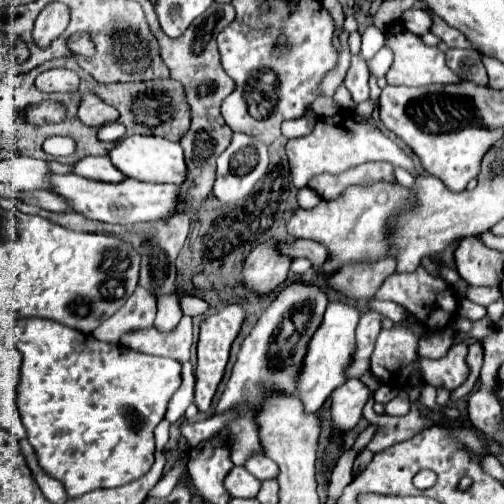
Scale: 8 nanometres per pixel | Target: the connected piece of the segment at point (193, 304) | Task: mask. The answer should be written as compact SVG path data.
M181 296L181 312L183 316L203 316L207 310L211 308L211 304L207 304L201 298L191 298L191 296Z

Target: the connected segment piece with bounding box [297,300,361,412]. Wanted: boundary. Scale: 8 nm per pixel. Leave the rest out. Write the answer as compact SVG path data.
M339 300L329 302L323 324L319 326L319 330L315 332L315 336L309 344L307 356L303 360L303 370L301 370L299 382L297 382L301 400L307 408L307 412L317 412L325 404L329 394L347 380L345 370L349 368L353 352L355 352L355 328L359 324L359 318L361 318L361 312L355 306L339 302Z

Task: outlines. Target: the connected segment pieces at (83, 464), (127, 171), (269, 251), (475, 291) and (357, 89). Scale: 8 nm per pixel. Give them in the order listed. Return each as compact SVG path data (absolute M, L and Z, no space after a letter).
M21 318L21 320L17 320L17 324L7 332L7 344L13 344L23 352L23 368L21 368L21 384L19 384L19 392L17 392L17 404L19 404L19 410L21 410L23 424L29 432L29 442L37 452L37 460L39 460L41 468L47 474L55 476L57 480L61 480L65 484L69 498L81 496L81 490L117 488L117 486L133 482L133 480L137 480L137 478L141 478L149 472L149 468L153 464L153 448L155 448L153 430L165 418L167 404L169 404L173 392L181 384L181 364L177 360L163 358L163 356L147 356L143 352L135 352L135 350L121 346L121 344L107 344L107 342L101 342L93 336L85 336L83 332L77 332L73 328L67 328L67 326L57 324L53 320L43 320L43 318Z
M127 136L109 152L109 156L127 178L143 182L173 182L173 184L183 184L187 178L187 164L181 144L163 140L159 136Z
M267 240L247 256L243 284L257 294L269 294L285 284L291 262L293 260L281 252L279 240Z
M467 286L466 297L469 298L471 302L489 306L489 304L502 297L502 292L500 287Z
M355 54L351 58L351 66L349 66L349 72L345 76L345 86L351 92L355 102L363 102L363 100L369 98L367 80L369 80L369 66L359 54Z

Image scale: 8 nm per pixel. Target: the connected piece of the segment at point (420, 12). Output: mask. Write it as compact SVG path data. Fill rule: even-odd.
M417 6L417 8L405 10L405 12L401 14L401 22L403 22L403 26L405 26L409 32L421 36L421 34L427 34L427 32L429 32L431 16L429 16L429 12L425 12L423 8Z

